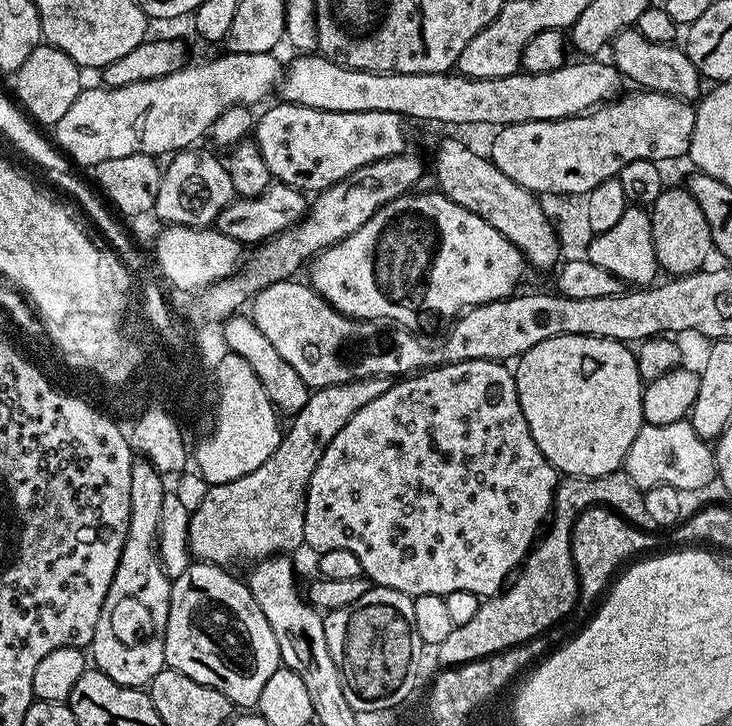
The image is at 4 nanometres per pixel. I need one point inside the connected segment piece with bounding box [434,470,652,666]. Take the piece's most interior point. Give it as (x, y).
(546, 588)

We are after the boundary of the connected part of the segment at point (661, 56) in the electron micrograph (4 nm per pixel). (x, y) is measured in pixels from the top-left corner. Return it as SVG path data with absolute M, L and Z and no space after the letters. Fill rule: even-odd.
M623 28L610 45L611 63L616 65L621 77L625 81L633 80L633 85L650 92L661 92L671 96L679 96L681 100L695 101L701 95L700 84L702 77L700 71L690 62L683 47L672 42L657 42L647 40L639 28ZM697 95L697 96L696 96ZM696 96L696 97L695 97Z

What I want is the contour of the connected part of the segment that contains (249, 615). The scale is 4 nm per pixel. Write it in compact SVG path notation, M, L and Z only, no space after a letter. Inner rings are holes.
M196 560L191 563L184 568L184 588L192 593L185 598L178 619L174 626L169 627L165 635L164 663L167 667L186 674L186 678L194 678L194 682L202 682L202 686L210 686L214 690L226 694L226 698L233 706L240 707L241 704L244 707L241 709L255 709L260 703L262 686L266 686L268 673L274 667L273 661L270 662L268 659L271 656L273 659L274 654L278 653L278 638L274 638L274 630L270 630L270 622L266 622L266 614L262 614L262 606L258 606L258 602L254 602L254 594L249 590L247 583L242 582L241 577L239 580L238 577L228 573L231 571L227 567L209 564L207 560ZM224 584L229 584L232 588L237 587L236 592L224 592ZM219 604L225 604L236 615L236 620L244 627L244 632L248 635L248 644L252 647L253 654L256 655L256 666L246 666L246 678L222 678L220 660L190 654L190 624L194 622L188 622L188 620L195 620L190 612L198 610L201 614L208 614L211 608L216 608Z

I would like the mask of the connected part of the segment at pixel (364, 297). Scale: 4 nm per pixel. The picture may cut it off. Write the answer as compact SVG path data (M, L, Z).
M431 190L432 192L420 192L415 194L407 194L394 198L392 201L386 202L381 208L373 214L366 222L362 223L352 234L344 240L336 242L315 254L312 264L312 280L310 279L310 287L323 298L331 308L341 312L344 316L352 316L355 320L371 320L373 322L387 322L392 326L399 326L409 330L432 330L439 320L443 322L451 322L460 315L461 312L477 308L480 304L488 304L491 300L506 300L509 296L517 291L516 283L520 280L520 275L526 269L526 261L524 255L515 248L510 241L502 234L495 232L486 221L478 214L474 214L470 210L466 210L462 206L458 206L450 198L446 198L444 193L439 190Z

